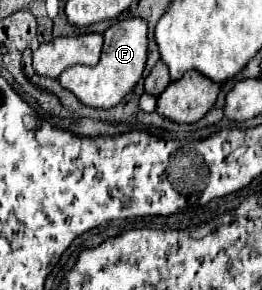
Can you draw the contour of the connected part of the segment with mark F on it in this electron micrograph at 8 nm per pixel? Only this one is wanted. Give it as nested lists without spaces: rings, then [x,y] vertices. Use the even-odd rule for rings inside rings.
[[[139,17],[123,19],[115,25],[111,25],[105,33],[105,43],[103,43],[103,53],[101,59],[95,67],[69,67],[59,75],[59,83],[65,89],[71,89],[83,105],[97,107],[97,109],[109,109],[117,105],[127,93],[133,91],[137,81],[141,79],[145,71],[145,61],[147,61],[147,21]]]

